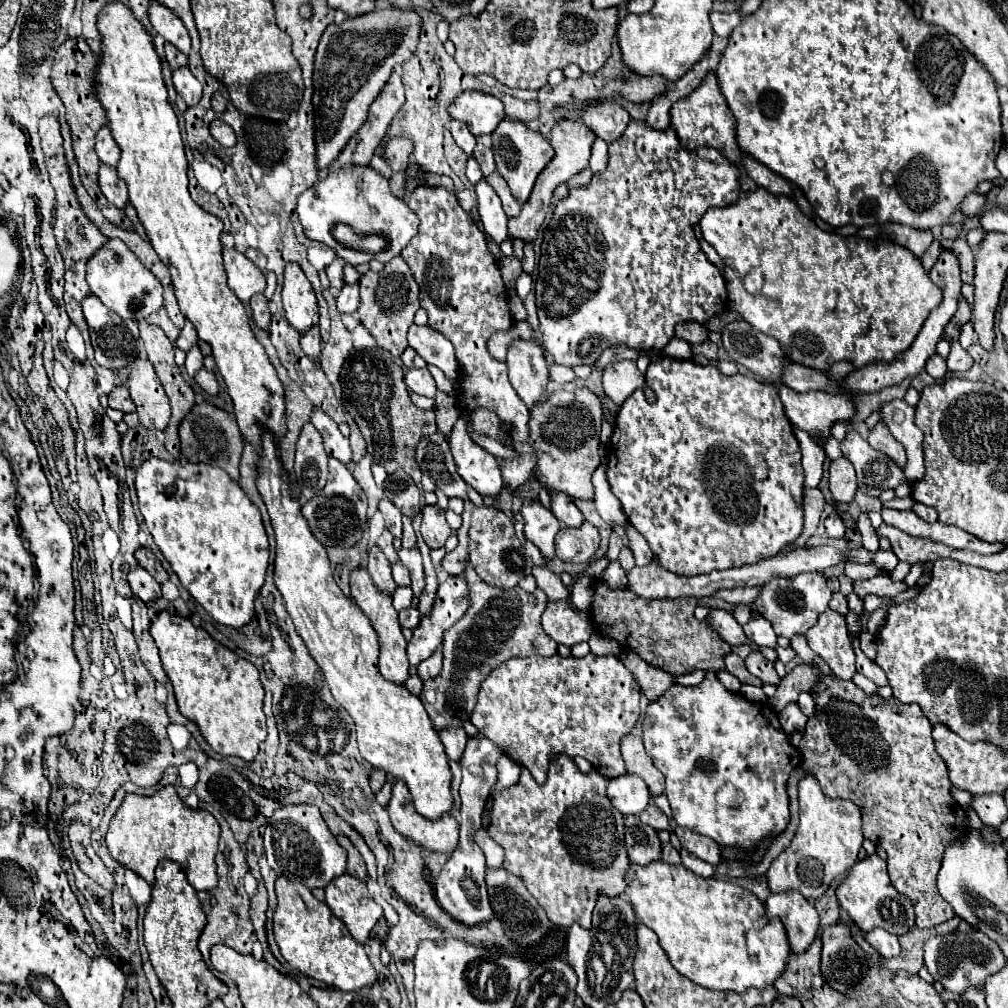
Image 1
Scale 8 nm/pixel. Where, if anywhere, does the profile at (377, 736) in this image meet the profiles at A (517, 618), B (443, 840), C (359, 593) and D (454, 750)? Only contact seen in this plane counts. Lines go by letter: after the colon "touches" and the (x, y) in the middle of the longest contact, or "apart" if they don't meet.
A: touches (428, 715)
B: touches (413, 803)
C: touches (377, 642)
D: touches (446, 752)

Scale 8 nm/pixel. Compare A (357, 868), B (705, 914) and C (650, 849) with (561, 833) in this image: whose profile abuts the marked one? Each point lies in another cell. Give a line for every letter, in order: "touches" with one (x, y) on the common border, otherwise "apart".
A: apart
B: touches (624, 879)
C: touches (624, 841)

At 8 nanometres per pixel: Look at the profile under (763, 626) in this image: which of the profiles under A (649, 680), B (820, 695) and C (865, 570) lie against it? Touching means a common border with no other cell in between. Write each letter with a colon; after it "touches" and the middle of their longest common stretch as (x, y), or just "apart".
A: apart
B: apart
C: apart

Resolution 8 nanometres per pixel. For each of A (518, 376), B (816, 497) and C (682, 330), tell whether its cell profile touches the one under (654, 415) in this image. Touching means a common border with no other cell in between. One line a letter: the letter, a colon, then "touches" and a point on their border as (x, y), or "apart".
A: apart
B: touches (803, 520)
C: apart

